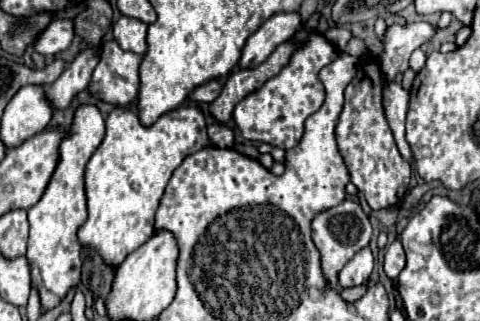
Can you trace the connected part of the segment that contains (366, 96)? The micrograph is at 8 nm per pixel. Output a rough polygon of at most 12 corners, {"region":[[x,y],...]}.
{"region":[[362,63],[336,125],[352,183],[372,209],[408,191],[382,109],[384,75]]}

